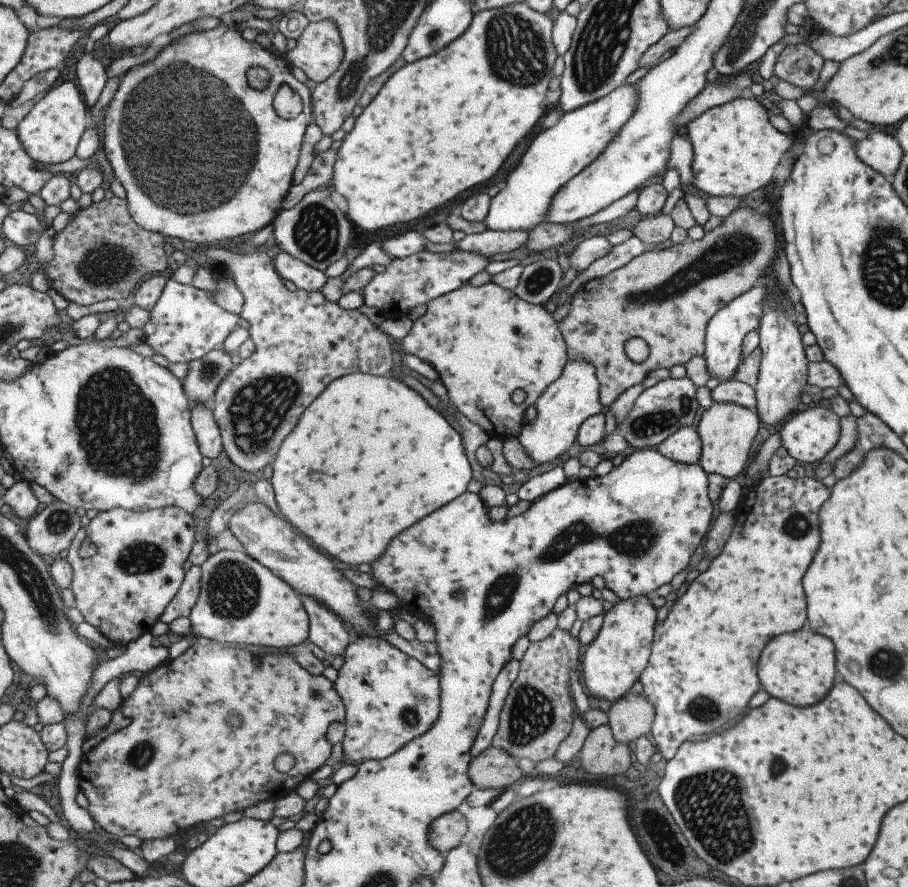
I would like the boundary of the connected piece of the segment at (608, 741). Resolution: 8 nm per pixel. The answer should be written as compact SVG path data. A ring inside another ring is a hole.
M608 725L589 730L577 756L591 776L625 774L632 762L629 747L613 738Z

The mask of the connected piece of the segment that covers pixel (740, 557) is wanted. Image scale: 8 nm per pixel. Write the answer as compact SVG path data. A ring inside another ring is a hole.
M769 474L761 477L733 510L734 523L732 524L731 534L722 546L723 550L719 552L719 556L712 558L707 569L699 573L688 584L678 600L675 599L663 622L654 626L648 664L641 671L638 679L641 682L643 696L653 705L654 719L650 726L650 733L657 745L655 748L661 753L661 757L666 762L671 760L679 744L686 740L703 738L708 736L710 732L719 730L721 726L727 726L729 722L733 724L733 720L739 714L745 712L749 696L759 689L757 688L758 680L757 676L755 676L755 666L757 658L759 658L759 652L765 646L765 642L769 642L773 636L777 636L781 632L795 632L805 626L805 595L803 594L803 588L801 588L801 576L807 570L809 562L811 562L811 558L813 558L813 554L817 550L817 544L819 544L820 540L818 510L823 502L829 498L829 495L830 489L816 478L804 476L793 479L787 475L771 476Z

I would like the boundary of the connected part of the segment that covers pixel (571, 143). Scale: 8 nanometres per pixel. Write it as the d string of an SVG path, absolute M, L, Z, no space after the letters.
M623 83L592 103L562 113L553 126L539 132L508 175L505 187L490 198L487 214L482 220L486 228L529 232L536 224L543 223L551 197L559 187L591 164L631 118L638 103L636 84Z

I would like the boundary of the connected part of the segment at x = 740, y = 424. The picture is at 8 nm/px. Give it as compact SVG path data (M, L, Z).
M715 402L706 408L697 422L696 431L700 438L698 465L706 473L715 473L723 478L737 476L749 456L749 448L759 430L758 416L752 410L735 403Z

